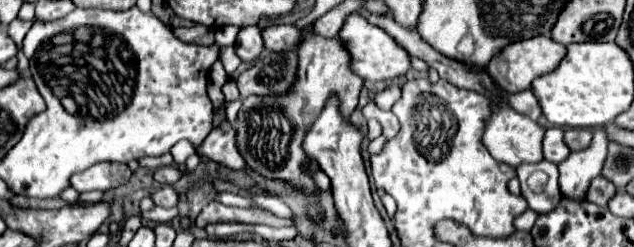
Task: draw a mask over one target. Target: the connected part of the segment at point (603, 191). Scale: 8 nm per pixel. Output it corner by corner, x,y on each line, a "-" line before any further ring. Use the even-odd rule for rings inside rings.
594,177
586,191
586,201
592,201
596,205
608,205
614,193
616,193
616,187
610,185
610,181
606,181
604,177

